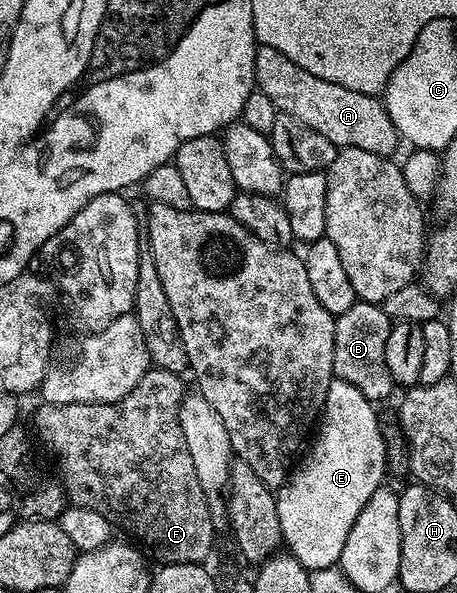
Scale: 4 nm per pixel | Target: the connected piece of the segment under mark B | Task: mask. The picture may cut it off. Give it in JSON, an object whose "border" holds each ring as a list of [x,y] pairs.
{"border":[[[358,300],[346,312],[335,315],[335,320],[333,375],[358,388],[370,403],[380,404],[394,391],[390,368],[386,368],[386,340],[392,331],[393,319],[388,317],[383,305]]]}

